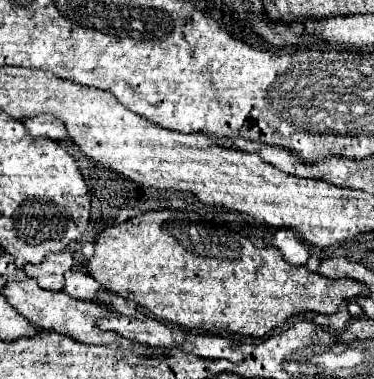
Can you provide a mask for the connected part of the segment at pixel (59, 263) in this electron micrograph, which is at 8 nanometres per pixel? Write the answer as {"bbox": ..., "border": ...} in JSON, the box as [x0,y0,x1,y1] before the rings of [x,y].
{"bbox":[23,250,73,290],"border":[[[62,250],[58,253],[50,252],[41,264],[27,264],[23,270],[27,276],[35,278],[39,286],[49,290],[63,290],[65,286],[65,272],[73,268],[73,257],[69,251]]]}

